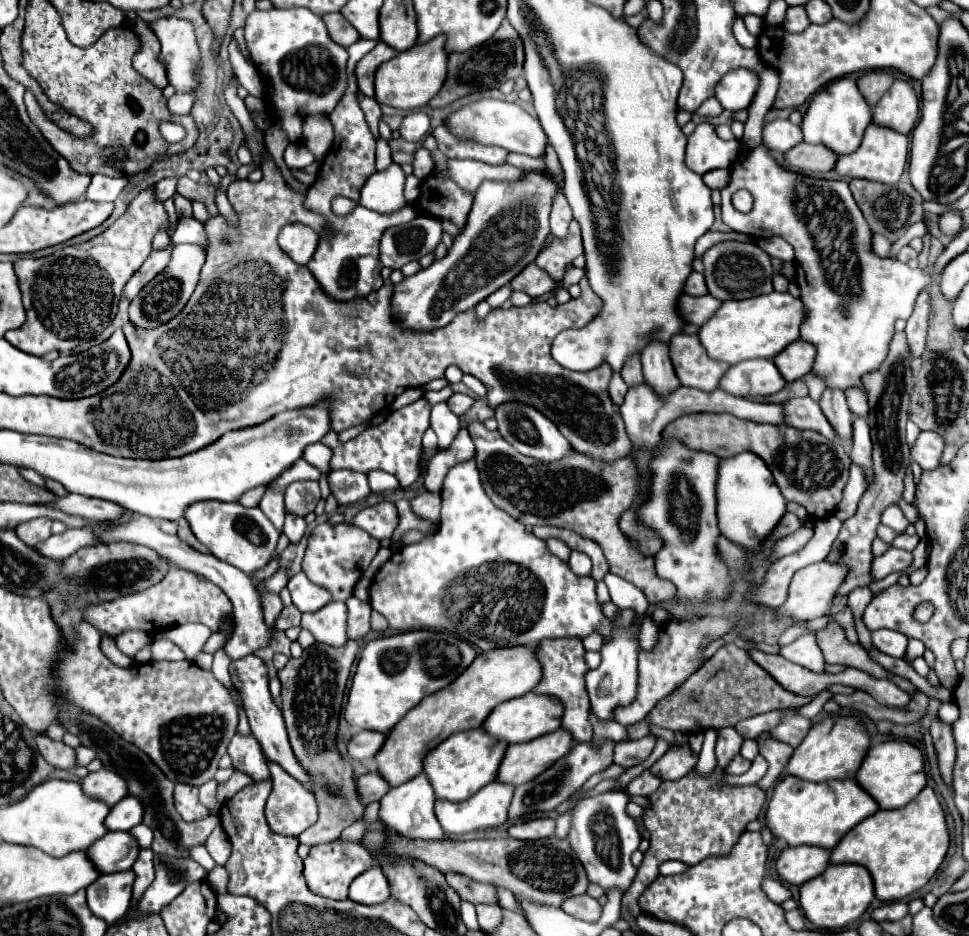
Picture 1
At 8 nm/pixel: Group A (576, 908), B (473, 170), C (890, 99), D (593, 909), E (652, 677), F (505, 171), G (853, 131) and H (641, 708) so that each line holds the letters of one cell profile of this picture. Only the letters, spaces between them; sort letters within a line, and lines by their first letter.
A D
B F
C
E H
G

